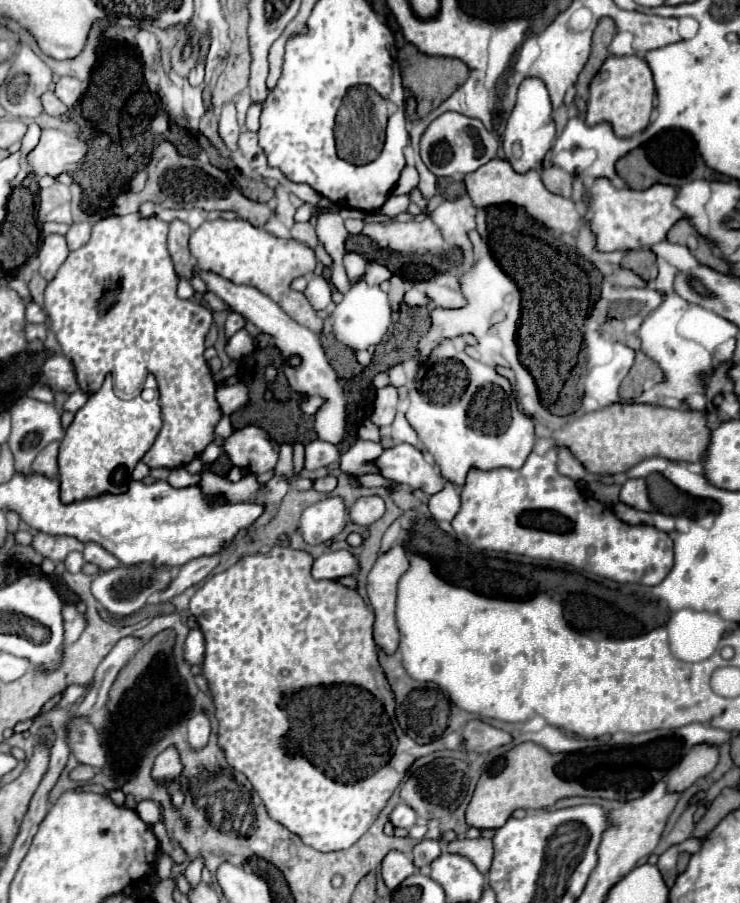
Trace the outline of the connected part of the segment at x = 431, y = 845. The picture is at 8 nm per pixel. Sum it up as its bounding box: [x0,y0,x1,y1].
[413,840,443,868]

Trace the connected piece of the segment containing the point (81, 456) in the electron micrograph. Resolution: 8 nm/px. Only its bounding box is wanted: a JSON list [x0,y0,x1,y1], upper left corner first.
[59,374,161,504]

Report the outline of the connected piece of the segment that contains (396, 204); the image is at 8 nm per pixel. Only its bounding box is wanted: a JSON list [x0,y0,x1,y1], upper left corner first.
[371,194,411,218]

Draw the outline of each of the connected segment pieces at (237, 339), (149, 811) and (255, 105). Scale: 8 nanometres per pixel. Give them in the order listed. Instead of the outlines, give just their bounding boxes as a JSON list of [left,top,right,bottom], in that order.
[[225,328,255,360],[136,799,161,825],[245,102,261,132]]

